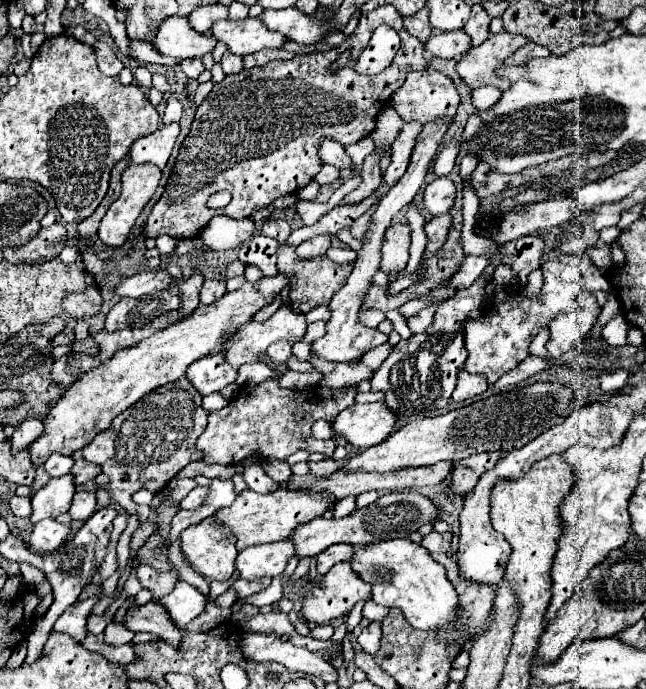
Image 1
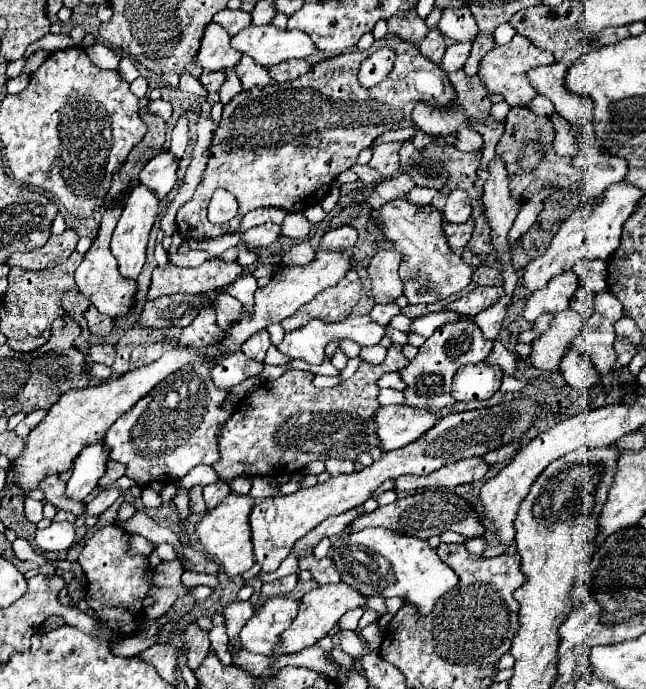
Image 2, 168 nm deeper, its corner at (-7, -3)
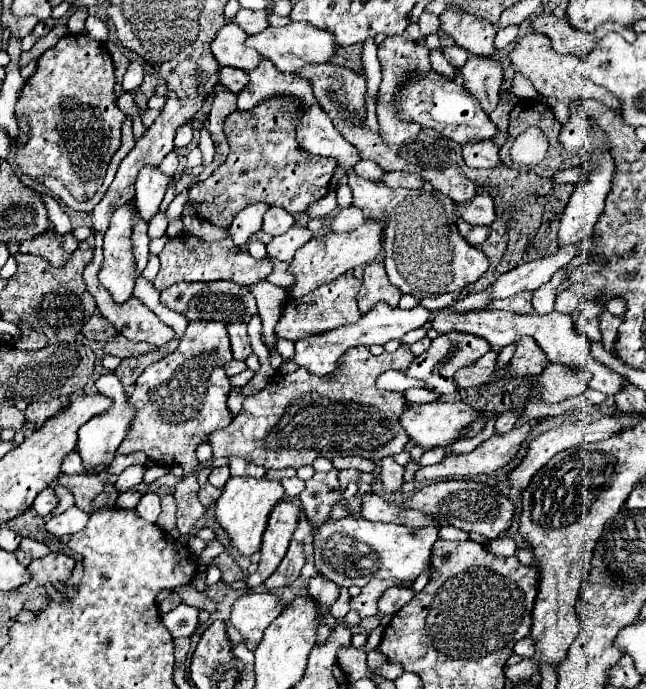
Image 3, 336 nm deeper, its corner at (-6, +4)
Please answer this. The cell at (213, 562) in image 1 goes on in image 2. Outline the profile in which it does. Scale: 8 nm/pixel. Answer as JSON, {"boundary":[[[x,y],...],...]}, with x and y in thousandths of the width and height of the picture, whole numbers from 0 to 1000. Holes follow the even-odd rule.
{"boundary":[[[358,716],[333,739],[320,742],[317,750],[305,759],[308,785],[354,837],[376,835],[395,817],[392,788],[389,788],[389,762],[385,762],[385,745],[392,736],[395,736],[395,724],[389,724],[385,718]]]}

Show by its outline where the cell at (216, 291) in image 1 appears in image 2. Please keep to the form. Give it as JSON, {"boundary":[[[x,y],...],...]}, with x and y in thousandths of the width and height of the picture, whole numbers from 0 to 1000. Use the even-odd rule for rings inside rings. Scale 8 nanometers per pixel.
{"boundary":[[[339,425],[333,454],[336,454],[336,472],[345,480],[354,480],[358,472],[367,469],[370,460],[373,460],[373,440],[351,425]]]}

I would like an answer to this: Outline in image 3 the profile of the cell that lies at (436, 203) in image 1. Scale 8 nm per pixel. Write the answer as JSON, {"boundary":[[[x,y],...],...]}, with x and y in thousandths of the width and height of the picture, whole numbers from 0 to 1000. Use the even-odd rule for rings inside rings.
{"boundary":[[[737,282],[724,296],[706,296],[706,308],[724,325],[752,325],[759,328],[765,319],[765,296],[755,282]]]}

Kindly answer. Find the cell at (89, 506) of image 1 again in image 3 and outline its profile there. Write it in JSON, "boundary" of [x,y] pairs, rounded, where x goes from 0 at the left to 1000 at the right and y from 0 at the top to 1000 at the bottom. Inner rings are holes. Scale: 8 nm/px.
{"boundary":[[[201,676],[201,679],[195,679],[195,682],[183,691],[183,697],[180,697],[176,708],[180,708],[183,714],[201,711],[204,705],[211,705],[211,702],[217,702],[217,700],[220,700],[220,685],[223,685],[223,679],[220,679],[220,676]]]}

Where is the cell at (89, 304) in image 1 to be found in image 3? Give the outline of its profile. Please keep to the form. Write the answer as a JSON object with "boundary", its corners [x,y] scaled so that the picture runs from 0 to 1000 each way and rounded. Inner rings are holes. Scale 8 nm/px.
{"boundary":[[[146,456],[127,476],[127,485],[139,493],[155,493],[155,496],[164,496],[170,491],[176,491],[183,482],[180,476],[158,459],[158,456]]]}

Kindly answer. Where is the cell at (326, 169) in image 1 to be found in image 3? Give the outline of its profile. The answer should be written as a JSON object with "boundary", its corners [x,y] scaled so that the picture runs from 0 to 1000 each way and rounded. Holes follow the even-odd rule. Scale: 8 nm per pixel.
{"boundary":[[[560,231],[548,241],[548,253],[567,260],[585,258],[594,253],[594,250],[596,248],[588,244],[588,241],[574,232]]]}

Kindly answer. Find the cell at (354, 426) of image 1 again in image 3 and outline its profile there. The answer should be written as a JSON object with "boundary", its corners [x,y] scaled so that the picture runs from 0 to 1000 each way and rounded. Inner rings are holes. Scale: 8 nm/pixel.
{"boundary":[[[666,583],[666,586],[632,586],[632,592],[619,601],[619,618],[632,627],[635,642],[628,644],[628,656],[635,656],[641,647],[653,647],[653,650],[672,650],[672,647],[693,647],[700,644],[706,636],[712,636],[712,630],[734,612],[734,607],[740,604],[740,595],[734,595],[731,589],[718,586],[718,583]]]}

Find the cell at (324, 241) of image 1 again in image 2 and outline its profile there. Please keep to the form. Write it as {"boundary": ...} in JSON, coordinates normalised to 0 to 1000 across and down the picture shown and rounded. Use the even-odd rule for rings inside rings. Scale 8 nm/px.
{"boundary":[[[528,327],[522,332],[512,332],[497,347],[497,361],[515,361],[515,364],[537,364],[553,350],[553,332],[546,327]]]}

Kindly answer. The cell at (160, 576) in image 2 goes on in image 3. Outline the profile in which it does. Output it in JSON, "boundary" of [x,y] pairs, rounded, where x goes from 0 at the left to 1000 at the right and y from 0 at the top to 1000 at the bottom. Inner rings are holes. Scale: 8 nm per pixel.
{"boundary":[[[285,848],[285,853],[272,853],[269,862],[276,862],[276,865],[282,868],[282,874],[291,877],[291,880],[316,882],[316,885],[322,885],[322,888],[331,888],[331,885],[334,885],[334,874],[322,871],[322,865],[313,862],[313,859],[307,859],[297,848]]]}

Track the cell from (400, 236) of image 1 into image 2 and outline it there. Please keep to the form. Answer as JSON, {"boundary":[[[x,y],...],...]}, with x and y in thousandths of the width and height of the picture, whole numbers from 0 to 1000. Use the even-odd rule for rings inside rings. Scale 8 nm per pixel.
{"boundary":[[[587,361],[571,379],[571,402],[574,402],[574,431],[580,440],[611,440],[615,431],[624,428],[624,411],[618,405],[618,382],[621,370],[602,361]]]}

